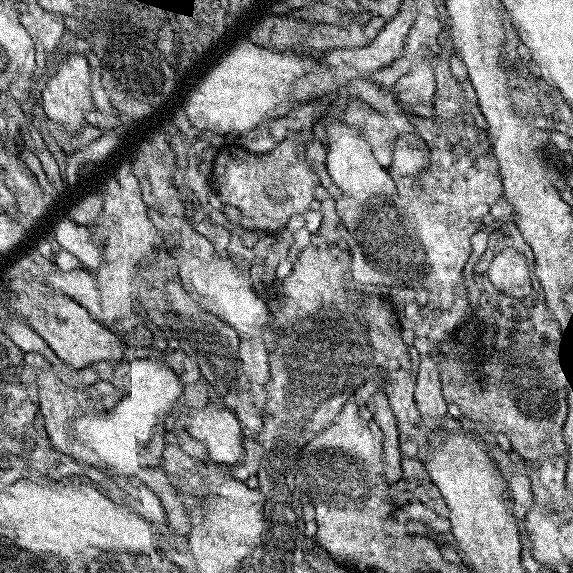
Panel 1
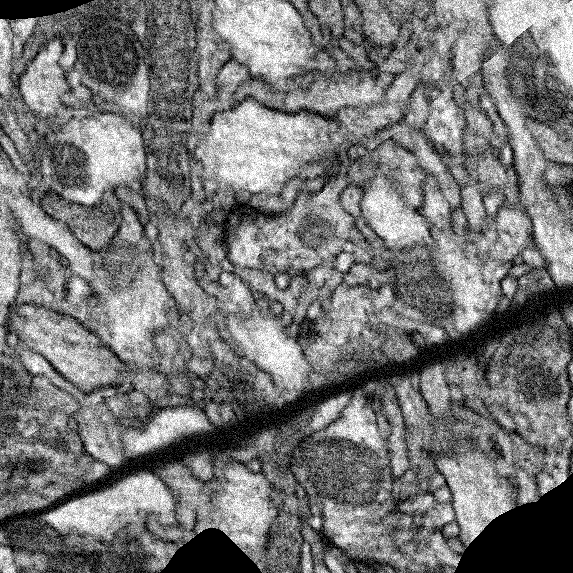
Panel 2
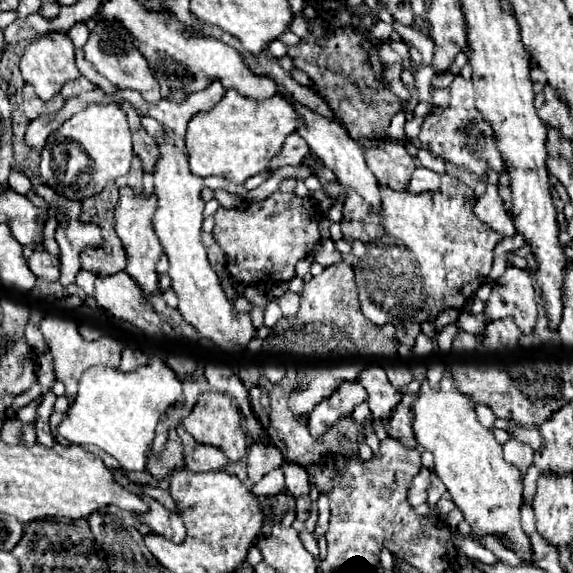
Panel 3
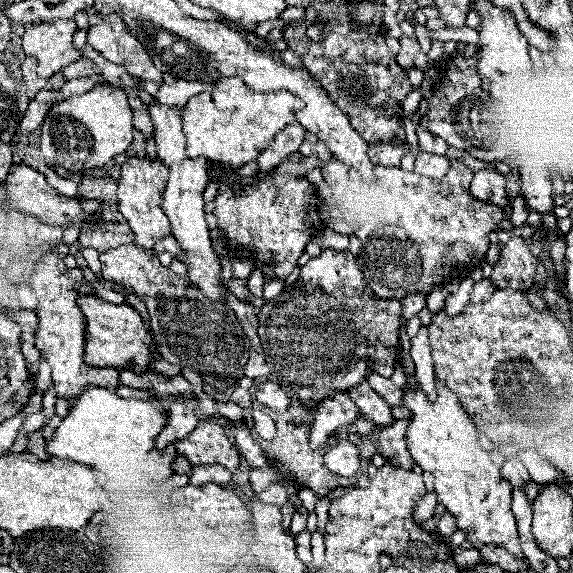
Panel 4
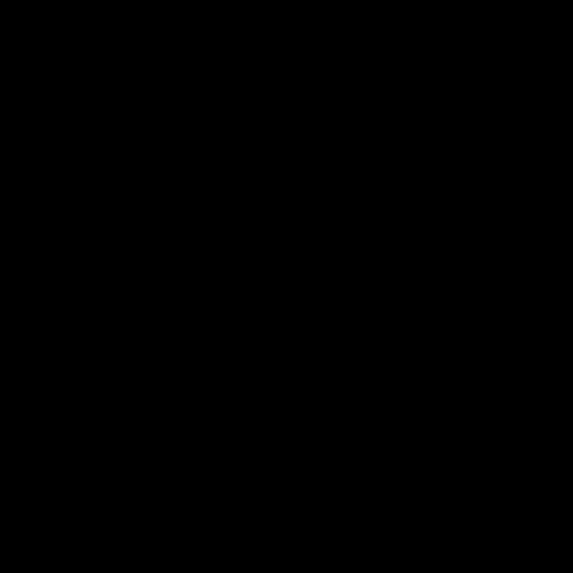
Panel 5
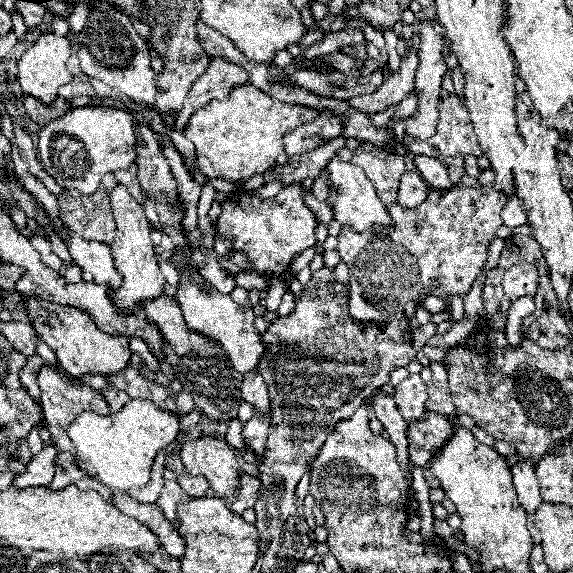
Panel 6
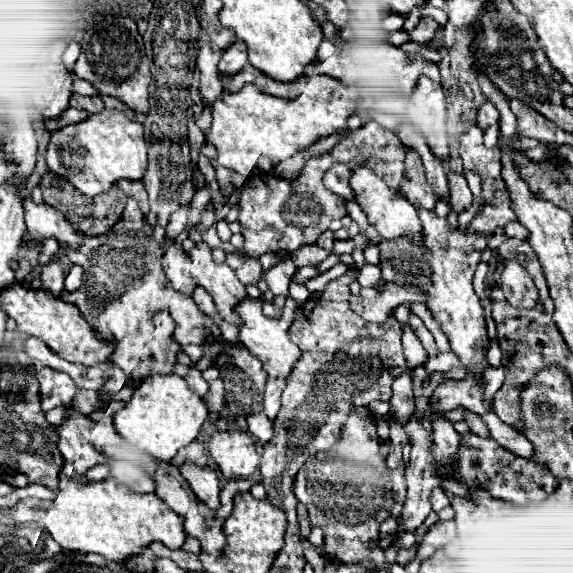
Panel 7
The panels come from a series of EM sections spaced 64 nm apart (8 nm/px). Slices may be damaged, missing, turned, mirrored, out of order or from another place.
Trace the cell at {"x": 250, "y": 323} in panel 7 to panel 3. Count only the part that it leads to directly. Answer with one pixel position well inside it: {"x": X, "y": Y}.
{"x": 180, "y": 214}

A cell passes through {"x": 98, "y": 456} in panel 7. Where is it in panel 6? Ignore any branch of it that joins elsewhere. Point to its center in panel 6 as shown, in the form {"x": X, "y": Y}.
{"x": 41, "y": 472}

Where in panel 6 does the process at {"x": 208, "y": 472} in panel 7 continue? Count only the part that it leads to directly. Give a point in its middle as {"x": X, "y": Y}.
{"x": 172, "y": 496}

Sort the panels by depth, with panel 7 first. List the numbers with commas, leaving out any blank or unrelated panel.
7, 2, 1, 6, 3, 4

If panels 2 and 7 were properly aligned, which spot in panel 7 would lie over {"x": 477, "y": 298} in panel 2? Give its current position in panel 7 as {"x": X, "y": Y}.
{"x": 457, "y": 267}

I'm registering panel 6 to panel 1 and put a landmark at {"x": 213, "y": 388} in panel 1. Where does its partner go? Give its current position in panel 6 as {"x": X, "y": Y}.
{"x": 215, "y": 427}

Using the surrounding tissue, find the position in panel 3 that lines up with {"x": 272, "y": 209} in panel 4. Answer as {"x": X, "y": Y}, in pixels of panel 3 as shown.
{"x": 270, "y": 224}

